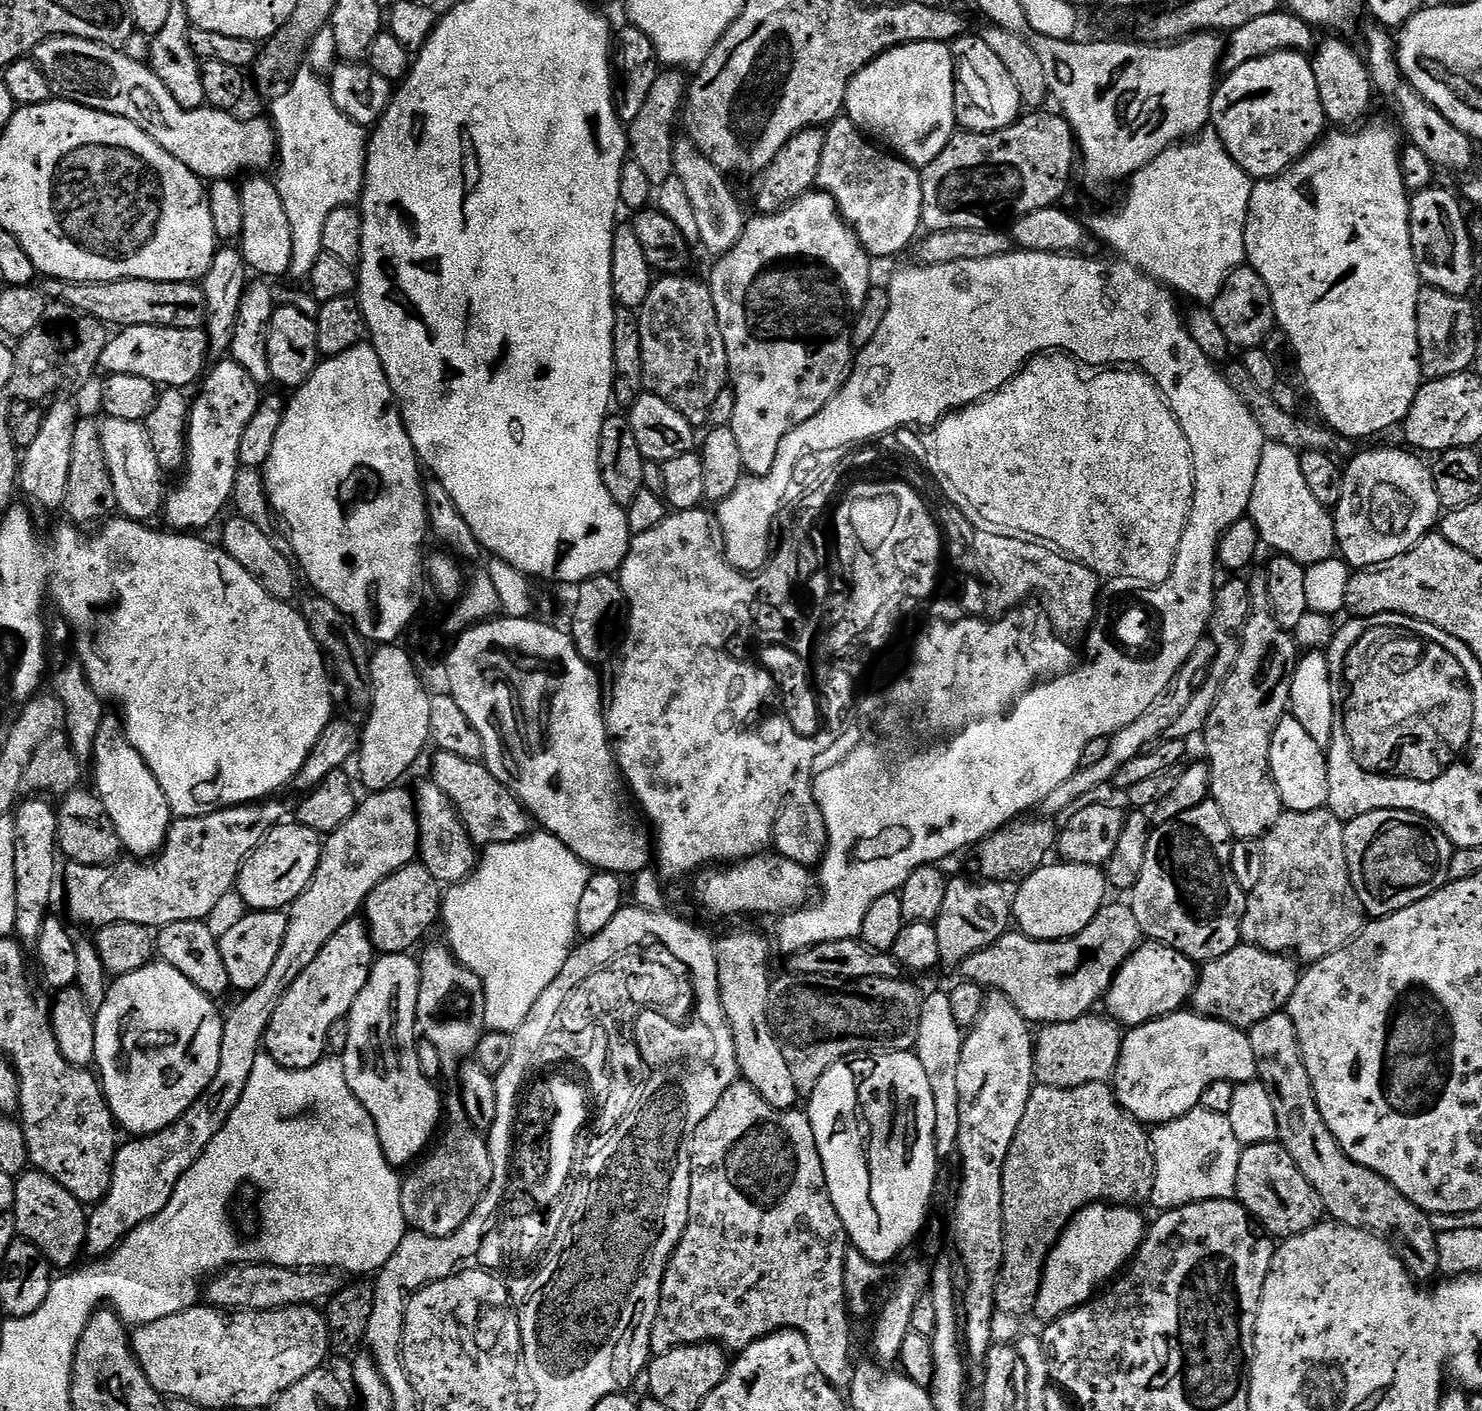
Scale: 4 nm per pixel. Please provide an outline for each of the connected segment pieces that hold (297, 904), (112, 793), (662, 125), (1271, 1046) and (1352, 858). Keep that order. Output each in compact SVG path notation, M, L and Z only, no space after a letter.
M404 786L387 788L381 792L374 792L364 797L357 803L354 814L338 830L334 830L323 841L320 850L320 861L318 870L314 870L314 878L306 890L287 909L288 925L286 926L286 938L282 941L282 950L278 950L278 958L274 962L274 967L268 971L266 979L262 981L262 986L254 986L254 990L243 993L239 997L240 1001L232 1008L232 1013L224 1016L224 1029L222 1030L222 1058L218 1062L218 1074L214 1074L214 1082L202 1093L166 1130L162 1130L153 1136L141 1136L139 1138L129 1139L129 1144L121 1143L116 1149L114 1166L112 1167L112 1181L110 1190L106 1198L100 1201L88 1212L88 1225L86 1226L86 1242L84 1247L87 1255L92 1258L107 1257L121 1244L131 1233L132 1229L139 1224L144 1224L150 1218L154 1218L162 1210L166 1210L166 1202L174 1194L174 1186L194 1166L194 1162L214 1142L214 1134L226 1126L226 1118L234 1114L234 1106L238 1106L238 1098L246 1090L246 1082L250 1082L250 1073L254 1070L254 1058L262 1054L262 1045L264 1043L264 1032L270 1026L270 1018L274 1018L274 1010L278 1010L278 1002L298 982L298 974L318 958L322 946L346 926L348 920L355 920L361 915L364 903L368 901L368 895L390 874L402 870L408 864L417 859L420 850L420 835L418 834L418 818L416 817L416 801L413 793L404 789Z
M103 719L94 738L90 759L91 766L96 767L94 792L100 797L104 812L110 814L114 830L118 830L121 849L132 858L151 858L164 849L174 813L170 802L166 802L162 786L158 786L158 778L154 778L142 754L134 750L124 729L123 719L115 719Z
M668 68L657 71L654 78L654 87L650 89L650 94L646 97L646 103L642 106L642 111L638 118L634 118L627 125L628 147L631 159L642 166L646 178L650 178L653 186L664 184L673 175L674 166L674 146L677 137L672 136L672 127L676 124L676 111L683 109L686 104L686 97L690 87L690 80L681 69Z
M1287 1011L1270 1014L1270 1018L1262 1018L1254 1027L1247 1029L1250 1038L1250 1050L1254 1050L1254 1062L1256 1063L1256 1079L1262 1086L1266 1086L1266 1094L1270 1094L1270 1103L1274 1106L1274 1118L1278 1122L1276 1140L1290 1158L1294 1158L1294 1166L1302 1170L1302 1178L1318 1190L1318 1194L1324 1203L1324 1211L1337 1224L1366 1228L1376 1233L1381 1238L1387 1238L1396 1255L1406 1266L1412 1279L1417 1282L1428 1282L1432 1275L1441 1271L1439 1266L1437 1230L1431 1225L1431 1215L1422 1211L1406 1194L1394 1190L1386 1178L1379 1176L1374 1170L1366 1170L1366 1166L1358 1166L1338 1146L1334 1134L1330 1134L1330 1126L1322 1118L1318 1110L1318 1102L1314 1094L1314 1086L1310 1082L1308 1062L1305 1049L1302 1047L1302 1032L1296 1029L1294 1021L1288 1017Z
M1387 808L1362 814L1345 823L1344 841L1350 882L1354 882L1354 890L1369 917L1379 918L1394 914L1398 910L1406 910L1406 906L1414 906L1414 902L1422 902L1422 898L1434 894L1449 883L1448 871L1454 846L1450 838L1442 834L1440 828L1430 823L1425 816L1419 816L1417 812Z

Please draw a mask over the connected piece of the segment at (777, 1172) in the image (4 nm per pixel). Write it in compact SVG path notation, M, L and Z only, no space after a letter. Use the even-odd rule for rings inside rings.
M737 1080L726 1094L722 1094L718 1106L698 1122L698 1130L694 1130L694 1138L690 1142L690 1210L686 1230L678 1242L676 1249L668 1260L662 1278L662 1290L658 1302L658 1314L652 1327L652 1350L659 1354L686 1344L719 1344L725 1349L742 1350L754 1341L761 1340L771 1332L782 1328L793 1328L801 1332L810 1342L810 1354L814 1354L814 1362L818 1370L836 1388L848 1390L852 1387L852 1379L856 1373L852 1360L852 1328L848 1325L850 1309L848 1295L844 1289L844 1263L850 1251L850 1241L846 1226L842 1226L842 1218L838 1218L838 1210L834 1210L834 1202L826 1186L826 1174L822 1170L822 1158L818 1154L818 1142L814 1142L814 1130L808 1121L807 1111L775 1108L743 1080Z

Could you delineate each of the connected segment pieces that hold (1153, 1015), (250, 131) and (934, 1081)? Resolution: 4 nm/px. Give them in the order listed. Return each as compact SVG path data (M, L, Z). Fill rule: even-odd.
M1144 942L1120 967L1102 1004L1108 1007L1107 1015L1117 1024L1125 1029L1136 1028L1139 1024L1181 1011L1191 1001L1197 975L1197 961L1191 960L1189 956L1183 956L1165 944Z
M51 36L49 40L44 40L38 45L34 59L48 79L53 97L69 100L82 108L93 108L134 122L134 126L150 134L150 138L154 138L154 142L158 142L158 146L162 146L166 154L174 154L174 158L178 158L182 166L186 166L205 182L232 180L239 172L264 174L268 172L268 167L271 169L277 163L276 130L272 126L271 119L239 120L236 114L223 112L217 108L207 106L183 108L174 98L174 94L170 94L170 90L162 86L162 78L158 78L158 74L154 74L147 63L139 64L126 58L123 50L107 48L105 44L83 40L77 36ZM224 152L229 152L236 160L224 160Z
M932 992L920 1001L918 1018L918 1038L914 1054L926 1070L930 1082L930 1091L934 1093L934 1146L937 1157L955 1157L958 1149L958 1058L962 1058L962 1046L965 1033L954 1022L954 1013L950 1010L948 992Z

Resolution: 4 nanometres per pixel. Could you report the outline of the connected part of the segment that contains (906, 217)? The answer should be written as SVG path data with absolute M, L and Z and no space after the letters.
M837 118L827 125L822 150L822 166L816 179L819 191L830 192L836 197L845 220L856 229L869 256L896 256L904 252L917 239L916 231L922 228L922 172L915 164L907 164L895 154L877 146L860 127L847 118Z

